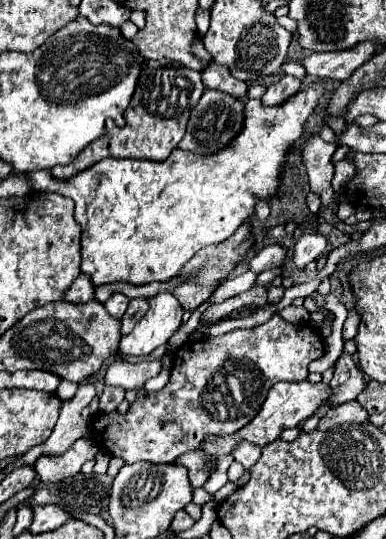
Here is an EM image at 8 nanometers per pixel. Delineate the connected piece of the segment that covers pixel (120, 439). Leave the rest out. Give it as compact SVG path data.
M274 314L268 322L264 322L262 326L256 326L252 330L232 330L232 332L226 332L224 336L216 336L216 338L208 338L208 340L200 340L200 342L186 342L184 346L178 348L178 352L174 354L174 364L172 364L172 374L170 374L170 382L158 390L158 392L150 392L146 394L144 398L136 398L132 402L132 406L128 408L128 412L122 416L120 412L110 412L108 414L98 414L96 422L92 420L90 424L90 432L92 432L92 438L98 442L98 446L104 448L104 452L110 452L114 456L120 456L124 462L132 464L132 462L138 462L138 460L146 460L146 462L152 462L152 464L164 464L164 462L174 462L180 454L184 452L190 452L190 450L198 450L202 448L206 436L230 436L234 432L238 432L242 426L246 426L262 408L264 400L266 400L266 394L268 390L276 384L276 382L282 382L282 380L288 380L288 382L302 382L308 378L308 364L312 360L318 360L320 356L324 354L324 344L322 344L322 336L320 336L320 330L312 324L288 324L286 320L282 320L280 314Z

